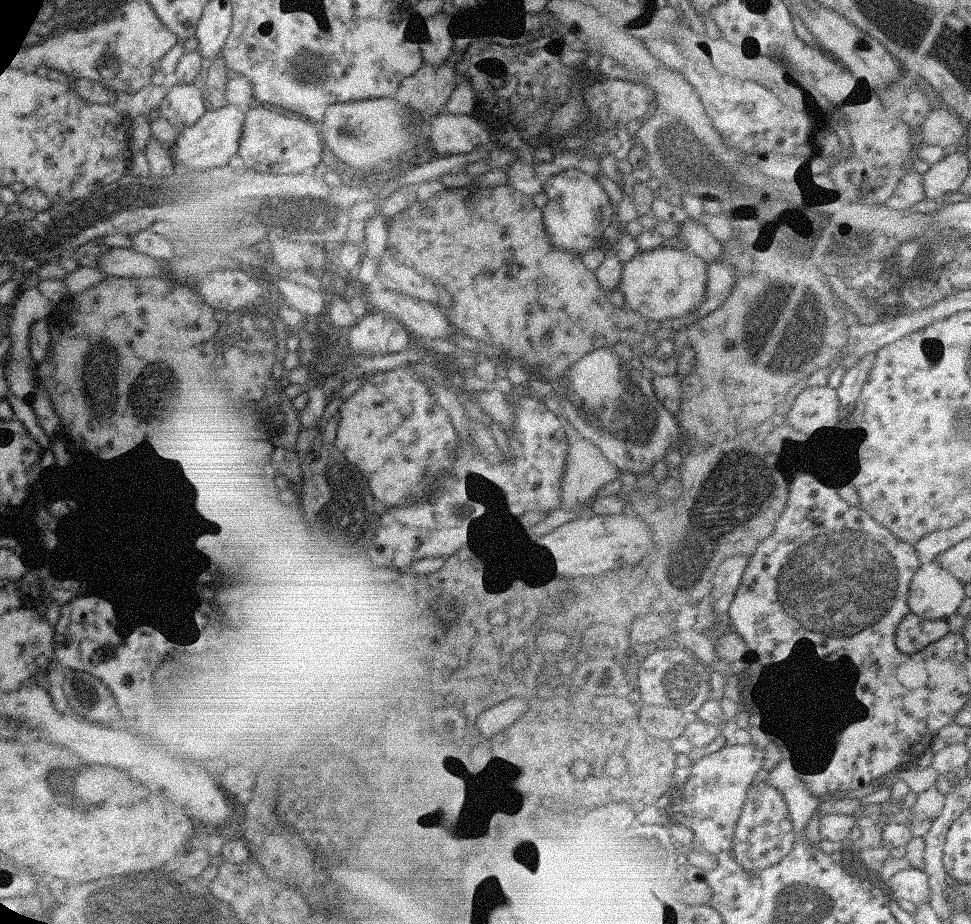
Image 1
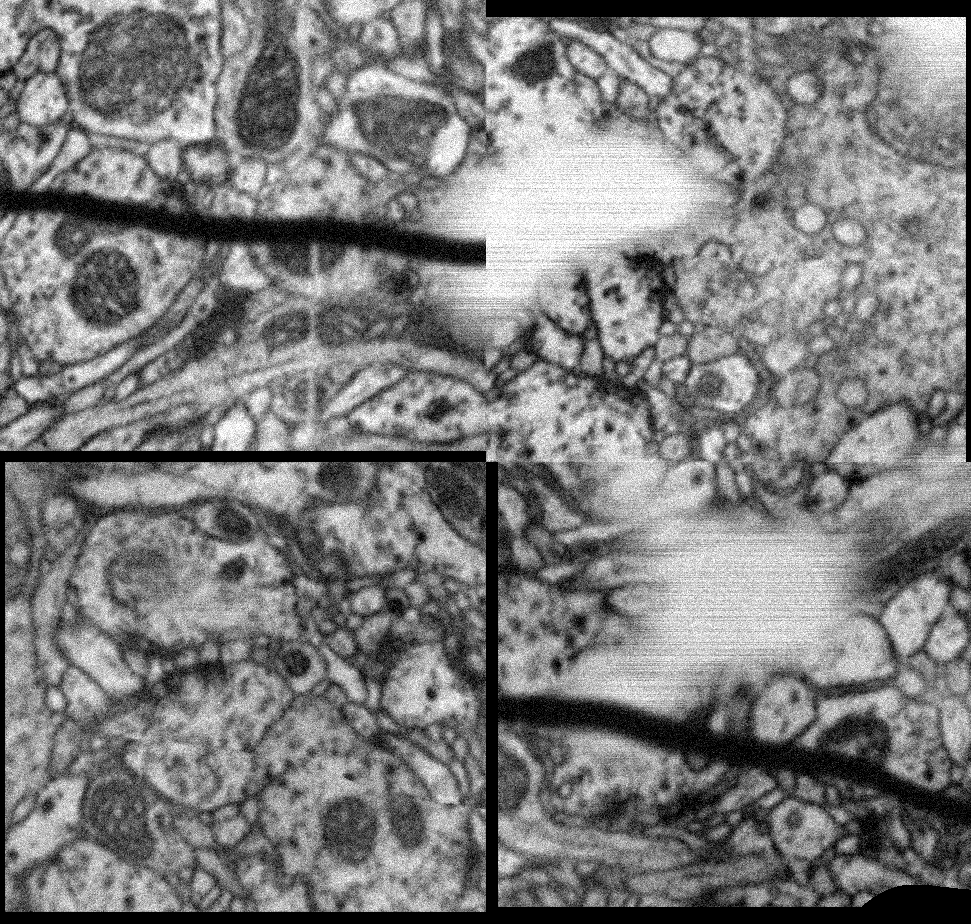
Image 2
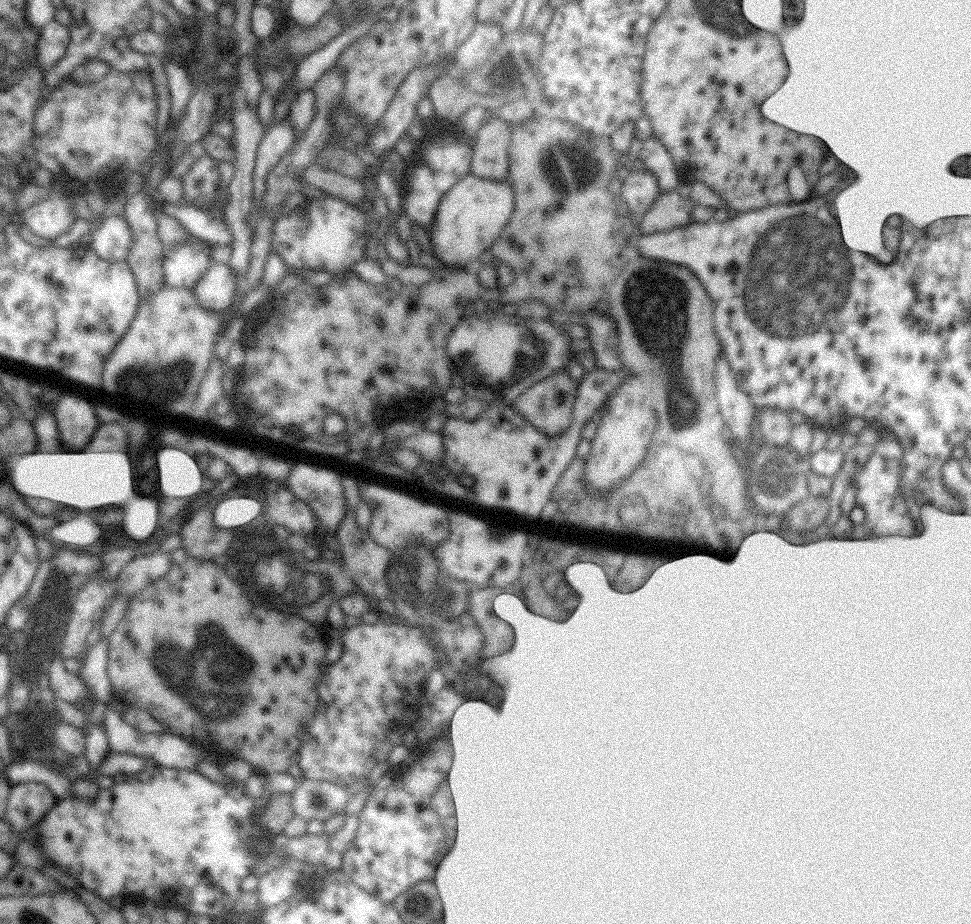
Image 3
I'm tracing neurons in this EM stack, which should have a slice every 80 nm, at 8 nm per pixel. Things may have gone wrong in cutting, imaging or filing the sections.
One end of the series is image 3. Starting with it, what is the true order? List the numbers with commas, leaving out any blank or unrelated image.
3, 1, 2

